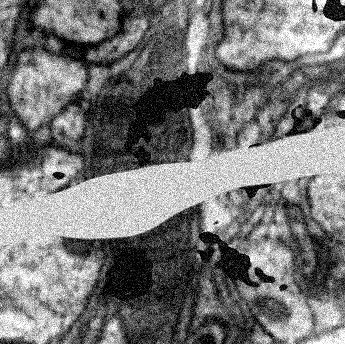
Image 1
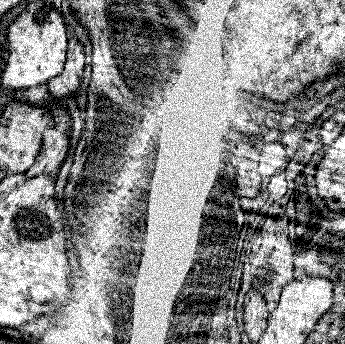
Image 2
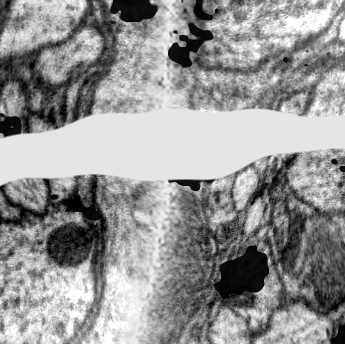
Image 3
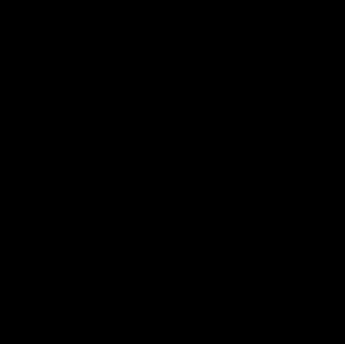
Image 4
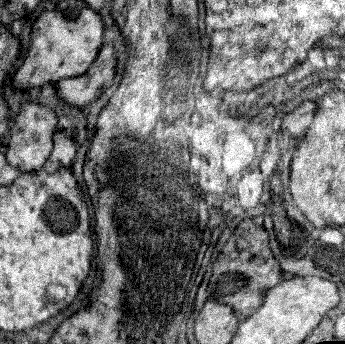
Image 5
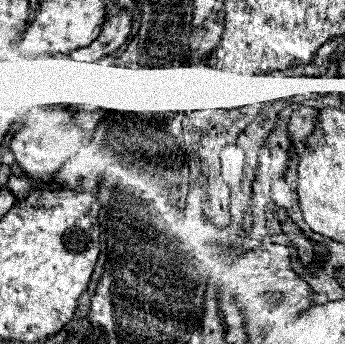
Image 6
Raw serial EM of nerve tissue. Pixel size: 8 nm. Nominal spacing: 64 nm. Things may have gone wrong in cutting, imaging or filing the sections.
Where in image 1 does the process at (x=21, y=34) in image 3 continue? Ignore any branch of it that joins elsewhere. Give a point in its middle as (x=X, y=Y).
(x=81, y=3)

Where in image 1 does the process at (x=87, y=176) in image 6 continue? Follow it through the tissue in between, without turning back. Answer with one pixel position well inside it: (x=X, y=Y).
(x=69, y=128)

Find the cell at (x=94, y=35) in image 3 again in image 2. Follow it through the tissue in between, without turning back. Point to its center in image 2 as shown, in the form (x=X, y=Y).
(x=72, y=81)

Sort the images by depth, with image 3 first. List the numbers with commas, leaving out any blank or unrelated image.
3, 5, 2, 6, 1

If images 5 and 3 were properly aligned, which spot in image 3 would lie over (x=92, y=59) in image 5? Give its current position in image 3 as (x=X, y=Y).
(x=81, y=28)

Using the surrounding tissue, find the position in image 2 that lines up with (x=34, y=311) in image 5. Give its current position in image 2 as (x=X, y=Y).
(x=21, y=310)

